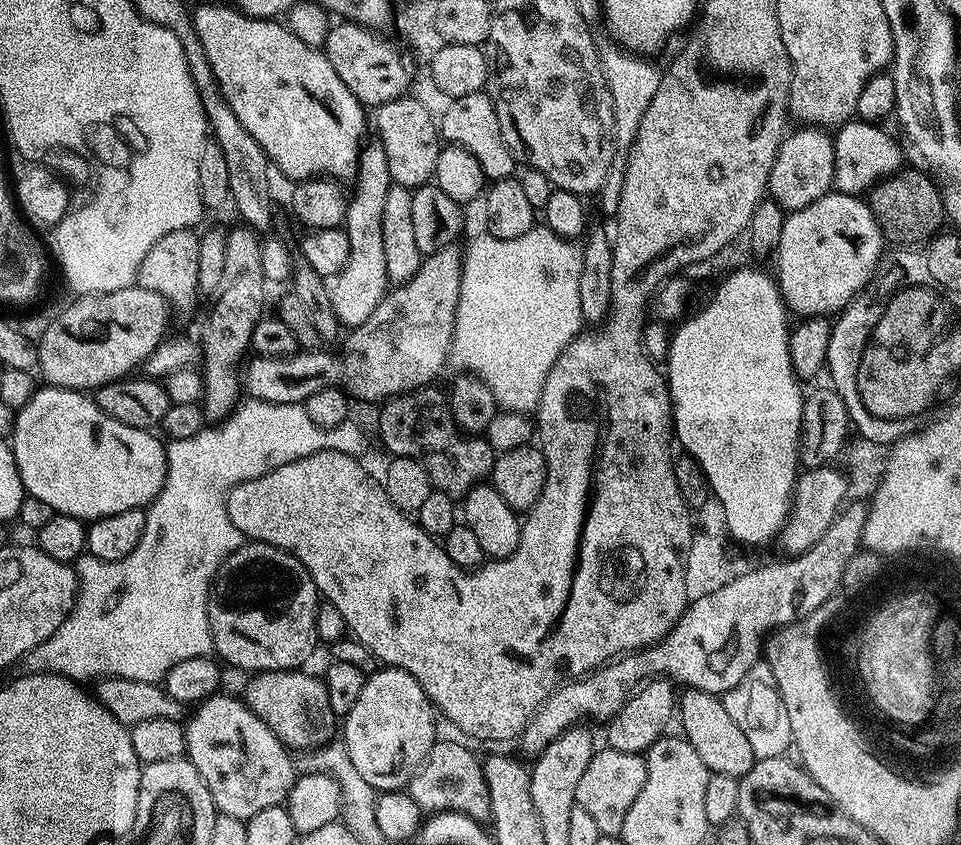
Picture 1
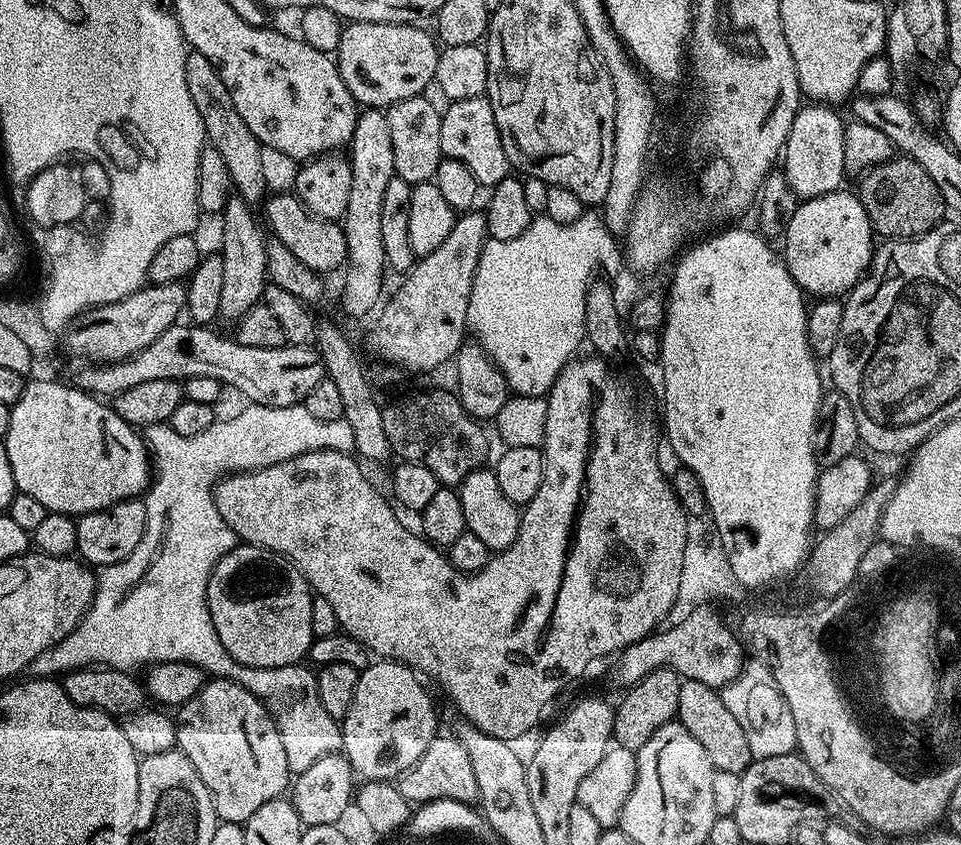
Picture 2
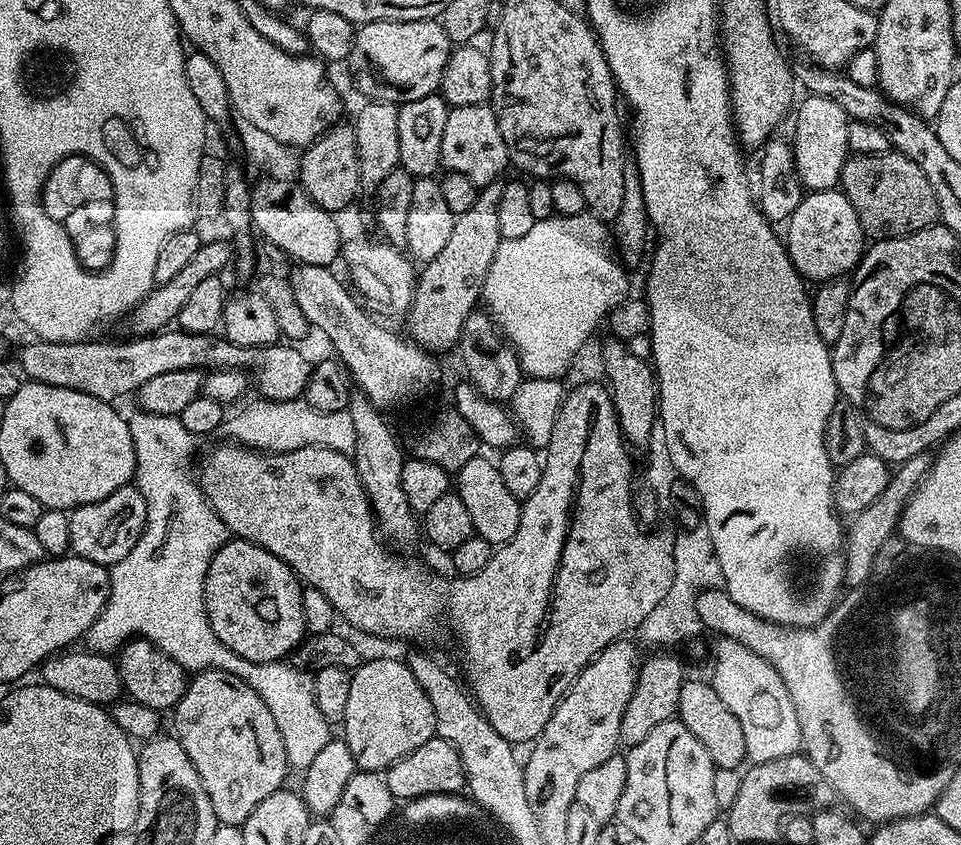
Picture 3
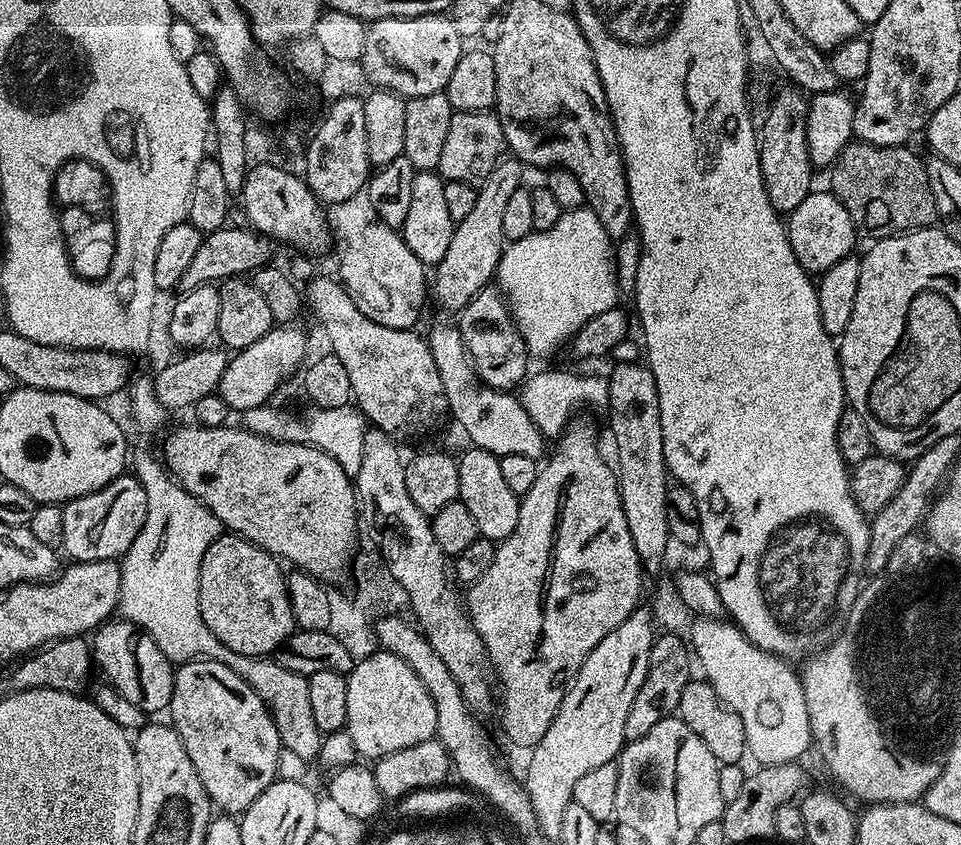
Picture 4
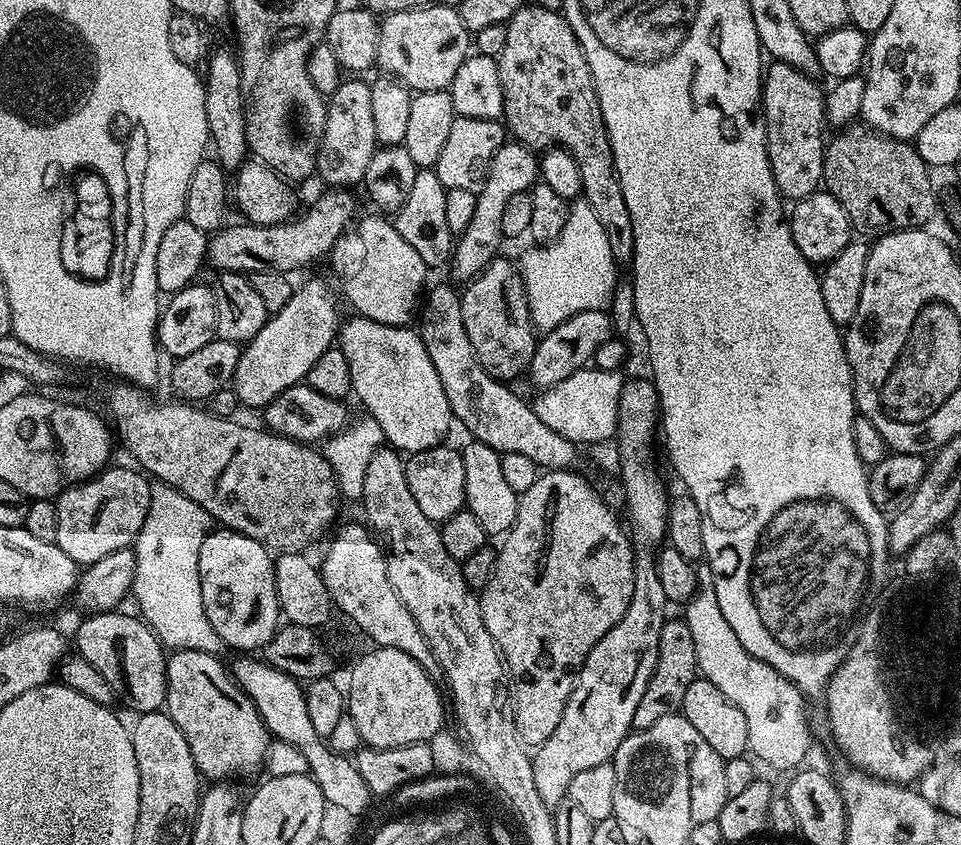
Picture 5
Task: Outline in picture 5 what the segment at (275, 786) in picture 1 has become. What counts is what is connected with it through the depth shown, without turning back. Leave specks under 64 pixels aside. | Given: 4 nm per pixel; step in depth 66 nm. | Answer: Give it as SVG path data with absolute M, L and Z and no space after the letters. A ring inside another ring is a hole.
M181 648L168 656L166 666L166 698L164 699L168 717L182 730L182 738L194 754L196 768L208 782L220 782L232 778L235 772L256 772L268 756L268 727L262 722L254 702L241 690L231 671L220 661L219 655L202 650Z

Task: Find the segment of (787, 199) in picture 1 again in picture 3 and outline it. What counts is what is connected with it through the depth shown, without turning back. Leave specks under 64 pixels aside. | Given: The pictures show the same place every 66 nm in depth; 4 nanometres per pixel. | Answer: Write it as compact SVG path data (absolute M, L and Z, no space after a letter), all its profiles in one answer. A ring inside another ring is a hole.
M805 95L803 99L801 104L799 101L794 112L796 130L790 134L796 173L804 183L805 189L813 192L827 192L839 185L844 164L850 155L848 147L850 121L846 110L842 110L842 106L838 106L838 102L830 98Z

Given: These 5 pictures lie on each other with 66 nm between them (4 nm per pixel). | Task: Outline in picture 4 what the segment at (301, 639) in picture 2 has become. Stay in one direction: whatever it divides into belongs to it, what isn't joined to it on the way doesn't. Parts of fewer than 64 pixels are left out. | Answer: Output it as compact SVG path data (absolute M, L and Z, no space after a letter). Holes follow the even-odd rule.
M221 534L210 546L210 550L206 550L198 582L198 606L202 610L202 622L210 626L210 634L214 634L218 642L225 644L230 651L243 656L268 658L297 631L292 603L288 597L286 572L280 567L282 564L277 557L235 534Z

